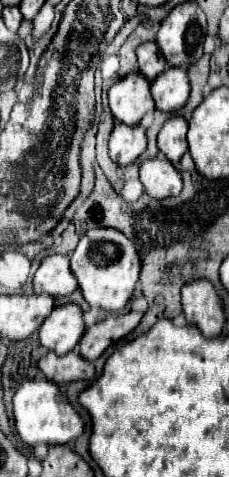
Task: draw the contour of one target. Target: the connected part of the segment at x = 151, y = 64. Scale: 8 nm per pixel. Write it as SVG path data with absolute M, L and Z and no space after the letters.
M142 43L138 49L136 49L136 57L138 57L138 71L148 79L152 81L158 73L162 73L166 69L166 61L164 57L160 55L156 43Z

